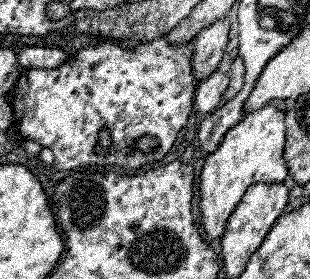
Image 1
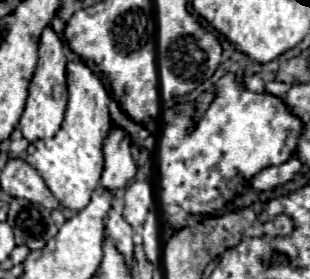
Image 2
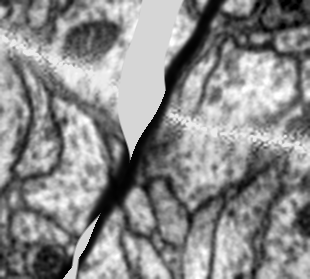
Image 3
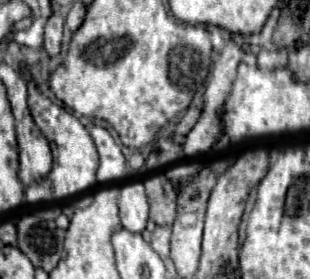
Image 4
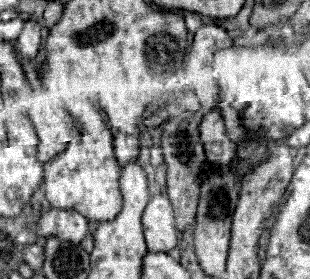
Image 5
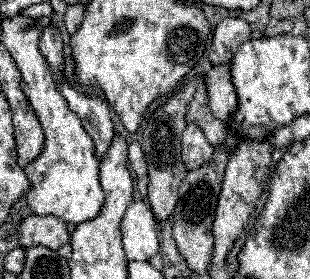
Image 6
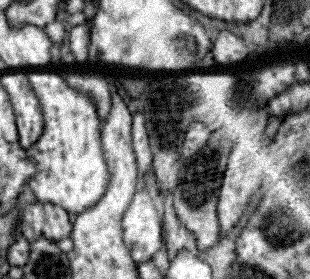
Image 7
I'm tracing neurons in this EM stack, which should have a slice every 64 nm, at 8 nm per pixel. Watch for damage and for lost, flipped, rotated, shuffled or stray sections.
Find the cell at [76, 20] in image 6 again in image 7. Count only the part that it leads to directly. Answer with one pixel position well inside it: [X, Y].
[79, 37]

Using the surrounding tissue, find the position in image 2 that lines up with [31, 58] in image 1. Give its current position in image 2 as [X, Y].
[287, 171]

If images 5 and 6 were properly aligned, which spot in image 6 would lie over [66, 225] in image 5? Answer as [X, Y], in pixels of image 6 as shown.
[46, 229]

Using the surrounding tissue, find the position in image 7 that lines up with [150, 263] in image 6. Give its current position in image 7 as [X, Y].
[153, 255]

